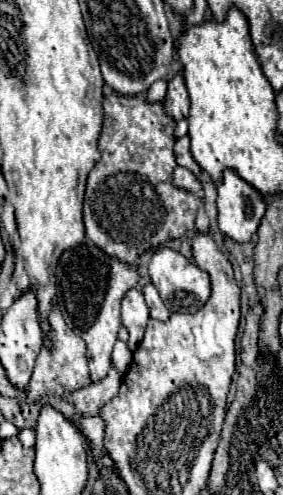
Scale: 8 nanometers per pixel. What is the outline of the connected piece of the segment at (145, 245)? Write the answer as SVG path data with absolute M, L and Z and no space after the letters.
M117 92L103 100L103 130L99 136L101 160L95 164L87 178L83 220L87 236L93 240L93 244L123 264L135 266L143 252L159 248L169 240L183 238L189 230L195 228L195 214L203 200L193 192L177 188L171 182L173 170L177 166L173 154L175 126L177 122L165 112L161 102L147 102L143 96L123 96Z

